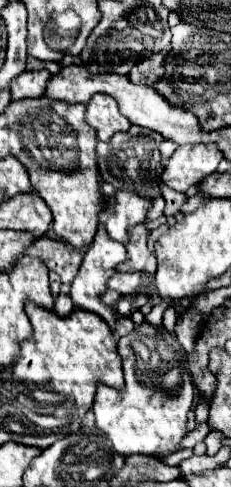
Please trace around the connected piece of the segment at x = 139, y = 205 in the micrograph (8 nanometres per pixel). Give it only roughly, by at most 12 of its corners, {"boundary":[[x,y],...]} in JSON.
{"boundary":[[119,190],[99,222],[113,240],[145,222],[151,200]]}

